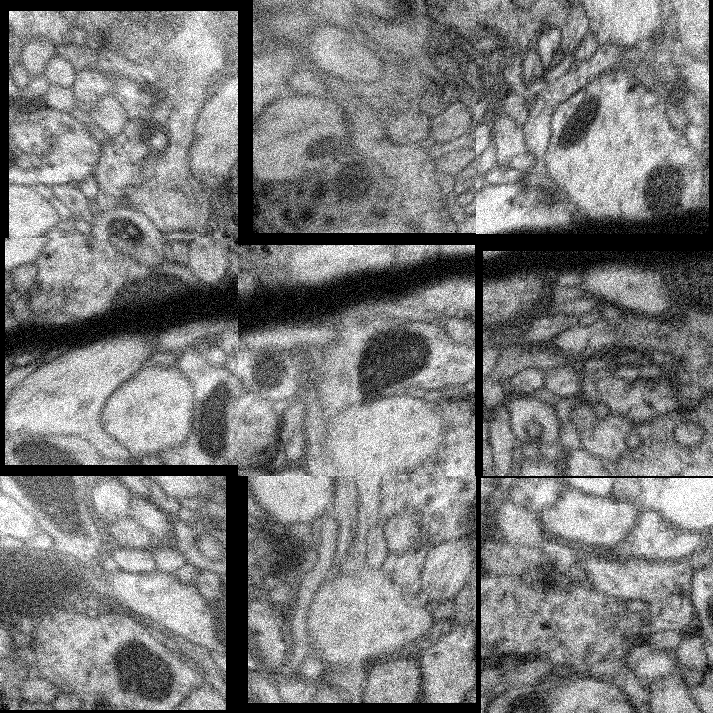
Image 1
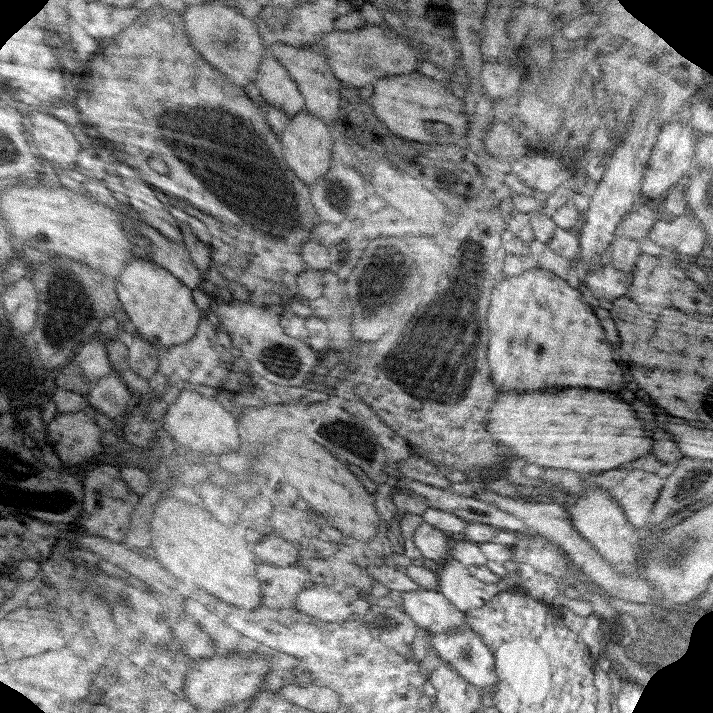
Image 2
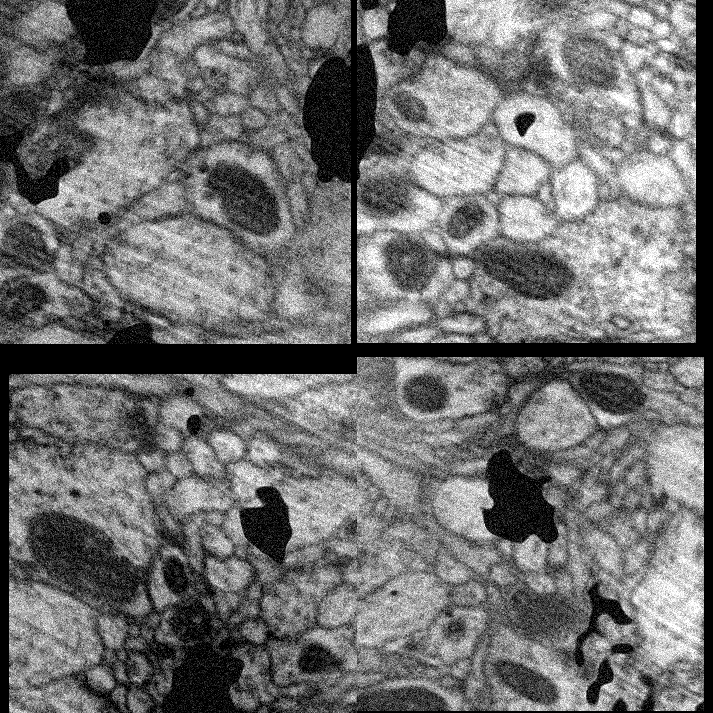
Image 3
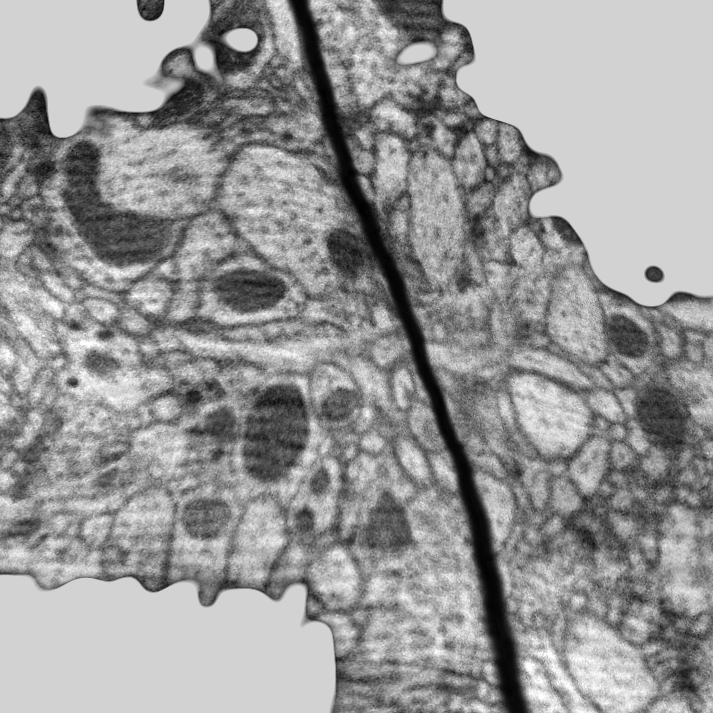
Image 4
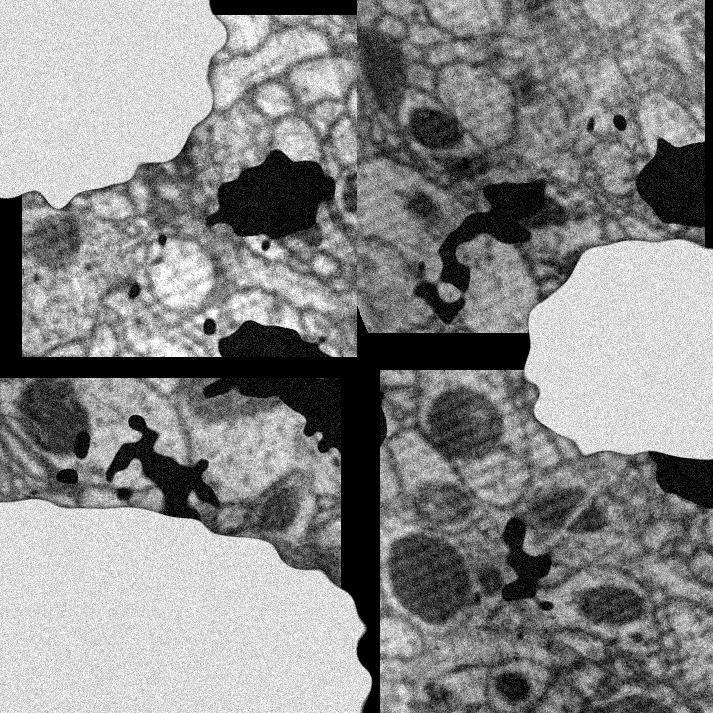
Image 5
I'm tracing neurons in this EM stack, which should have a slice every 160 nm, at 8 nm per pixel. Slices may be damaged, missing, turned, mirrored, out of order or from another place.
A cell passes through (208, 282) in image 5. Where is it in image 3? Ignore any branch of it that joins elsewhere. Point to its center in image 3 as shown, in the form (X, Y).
(554, 418)

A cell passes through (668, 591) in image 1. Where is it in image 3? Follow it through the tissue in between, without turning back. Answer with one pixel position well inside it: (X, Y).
(111, 631)

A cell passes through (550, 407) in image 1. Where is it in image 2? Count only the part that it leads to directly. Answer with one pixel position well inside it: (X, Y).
(431, 542)

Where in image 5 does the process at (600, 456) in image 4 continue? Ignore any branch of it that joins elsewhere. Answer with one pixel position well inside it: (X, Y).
(101, 348)

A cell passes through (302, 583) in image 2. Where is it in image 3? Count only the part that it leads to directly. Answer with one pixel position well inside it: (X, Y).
(311, 656)

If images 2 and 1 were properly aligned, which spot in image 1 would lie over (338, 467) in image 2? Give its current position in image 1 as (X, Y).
(398, 405)

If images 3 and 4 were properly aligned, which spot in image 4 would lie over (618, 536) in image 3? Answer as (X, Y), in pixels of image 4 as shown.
(617, 542)

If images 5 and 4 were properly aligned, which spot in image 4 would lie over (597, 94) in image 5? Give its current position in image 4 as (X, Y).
(477, 294)

